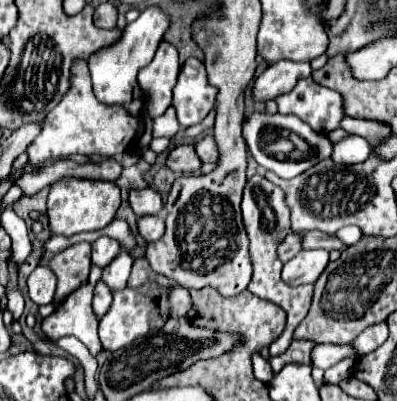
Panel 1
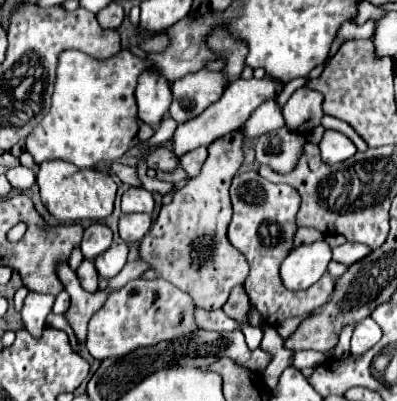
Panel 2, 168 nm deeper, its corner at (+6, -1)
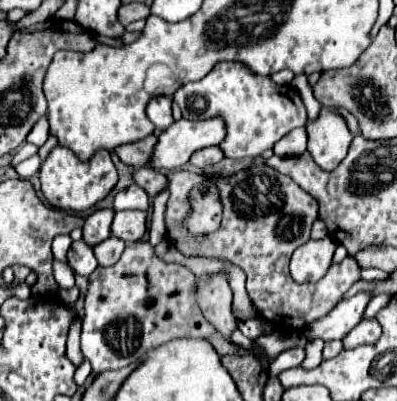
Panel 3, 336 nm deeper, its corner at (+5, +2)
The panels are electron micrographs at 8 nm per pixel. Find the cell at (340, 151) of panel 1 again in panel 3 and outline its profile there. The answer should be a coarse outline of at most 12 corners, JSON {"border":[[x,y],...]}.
{"border":[[322,107],[304,125],[308,153],[324,171],[346,157],[352,133],[340,113]]}

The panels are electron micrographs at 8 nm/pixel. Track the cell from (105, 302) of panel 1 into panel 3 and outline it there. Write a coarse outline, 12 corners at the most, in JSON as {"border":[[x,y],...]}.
{"border":[[70,245],[66,259],[74,273],[88,277],[98,267],[92,247]]}

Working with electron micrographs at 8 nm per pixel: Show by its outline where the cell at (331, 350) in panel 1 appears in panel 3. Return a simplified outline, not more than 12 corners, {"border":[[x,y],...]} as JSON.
{"border":[[288,349],[270,363],[268,373],[298,367],[306,357],[304,349]]}

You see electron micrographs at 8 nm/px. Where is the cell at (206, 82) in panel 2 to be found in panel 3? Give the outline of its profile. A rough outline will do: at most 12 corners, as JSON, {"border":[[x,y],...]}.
{"border":[[236,61],[174,93],[184,119],[224,119],[220,149],[258,157],[308,121],[290,85]]}

